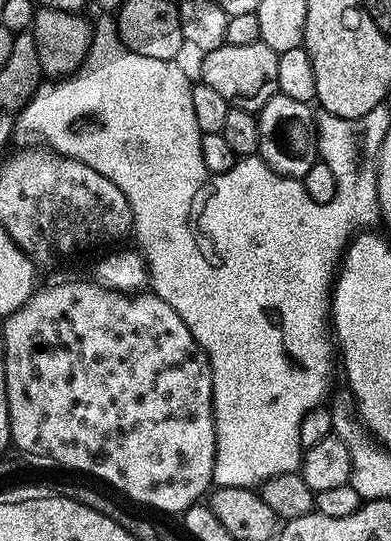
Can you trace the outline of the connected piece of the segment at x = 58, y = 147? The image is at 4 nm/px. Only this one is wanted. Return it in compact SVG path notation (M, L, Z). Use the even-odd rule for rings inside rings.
M100 17L100 20L95 20L94 23L92 49L88 53L88 60L77 69L75 75L61 78L59 81L41 82L40 88L32 94L31 101L19 112L18 127L20 131L29 131L30 134L45 139L52 146L49 148L53 152L77 159L90 169L102 173L110 181L114 181L114 185L122 189L126 201L130 201L134 235L140 238L138 247L146 256L151 290L162 301L166 301L166 305L170 305L170 309L174 309L174 313L178 313L182 321L186 321L186 329L190 329L194 341L206 353L212 370L212 411L216 414L216 464L212 474L213 484L216 487L252 487L275 475L291 471L299 472L302 462L300 446L302 417L306 417L306 413L310 413L325 402L324 394L328 391L328 378L332 375L334 343L330 338L330 288L333 286L334 276L346 250L346 244L356 229L358 217L353 211L345 213L342 205L315 203L310 193L306 193L301 180L278 174L259 157L240 157L226 173L221 175L209 173L206 161L202 161L201 133L198 121L194 121L194 104L190 101L192 83L178 64L179 62L171 59L142 57L142 53L134 53L120 39L115 18ZM80 115L84 115L88 123L96 123L96 115L100 115L100 119L104 119L104 131L88 131L88 135L72 135L72 131L68 131L68 123L72 123L72 119L80 119Z

